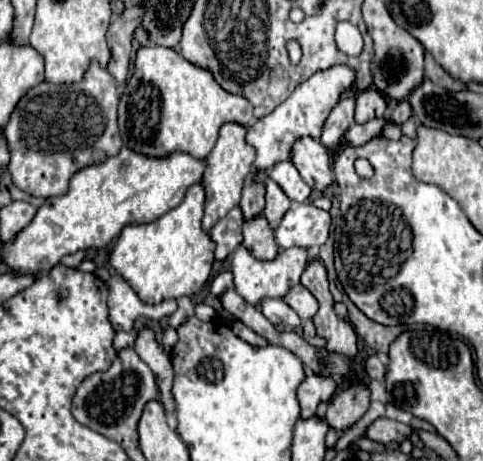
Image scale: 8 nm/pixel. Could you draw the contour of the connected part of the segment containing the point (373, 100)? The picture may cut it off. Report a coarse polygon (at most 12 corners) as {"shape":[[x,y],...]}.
{"shape":[[376,89],[356,95],[356,123],[382,117],[388,103]]}

